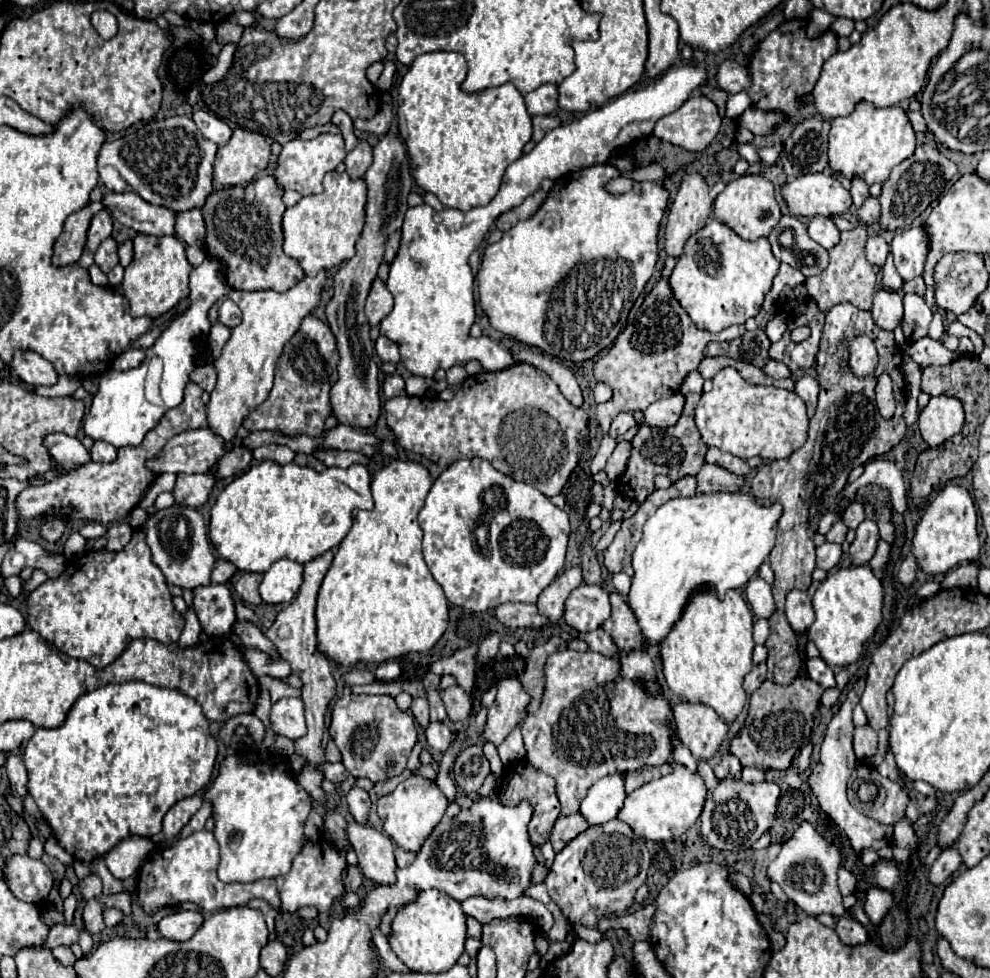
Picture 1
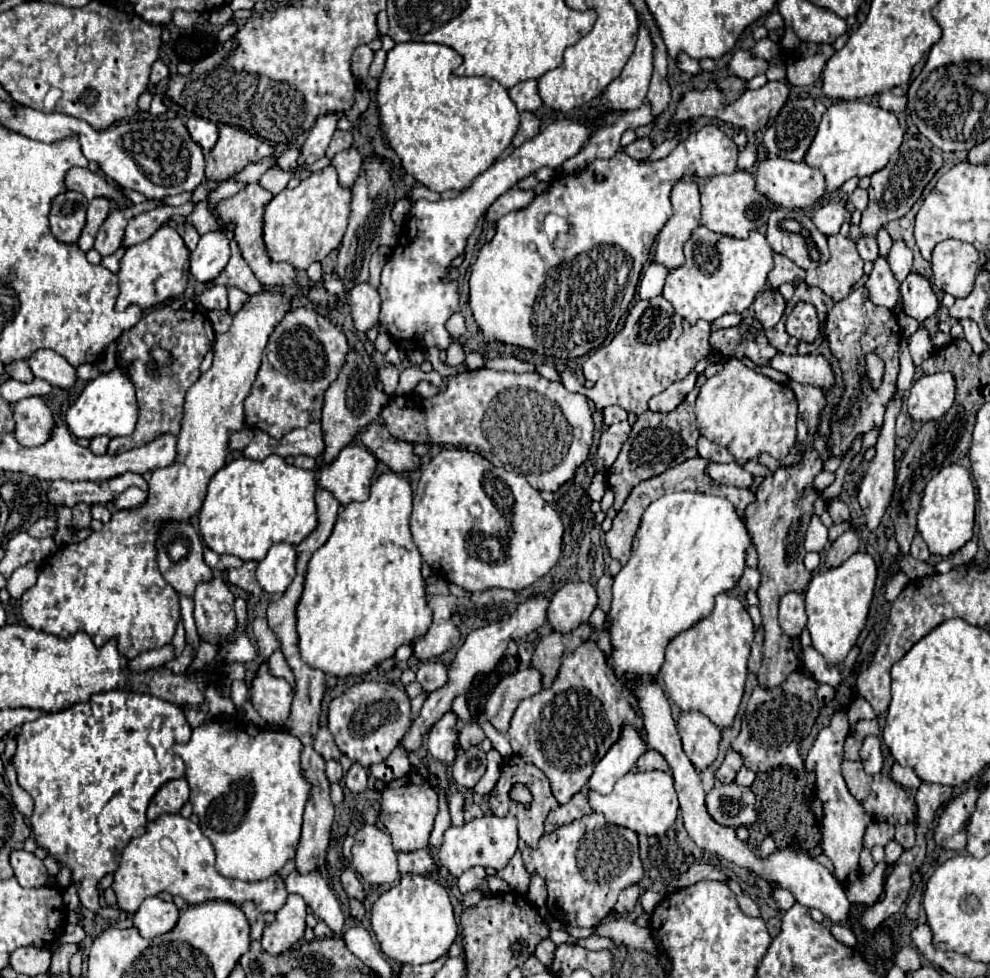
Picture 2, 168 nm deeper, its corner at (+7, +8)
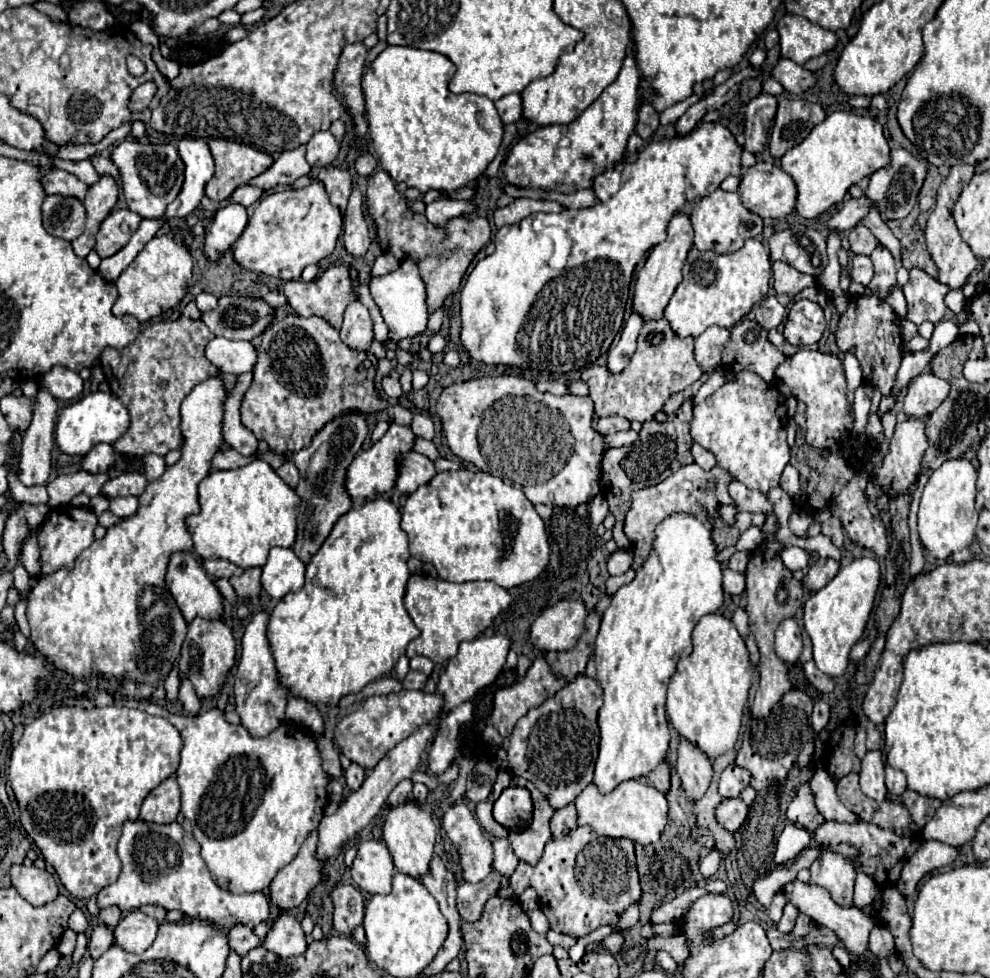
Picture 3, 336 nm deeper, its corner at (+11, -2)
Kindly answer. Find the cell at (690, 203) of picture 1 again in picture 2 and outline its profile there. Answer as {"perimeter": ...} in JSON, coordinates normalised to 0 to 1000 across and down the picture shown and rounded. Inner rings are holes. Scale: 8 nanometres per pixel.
{"perimeter":[[[689,182],[681,190],[679,213],[681,219],[667,235],[661,258],[661,268],[673,272],[673,276],[681,276],[691,270],[689,252],[707,229],[707,196],[697,182]]]}

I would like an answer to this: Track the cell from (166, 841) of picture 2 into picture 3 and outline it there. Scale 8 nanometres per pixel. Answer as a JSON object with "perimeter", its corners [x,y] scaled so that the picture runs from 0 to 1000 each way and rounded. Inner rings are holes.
{"perimeter":[[[145,838],[127,840],[123,845],[123,855],[119,859],[119,875],[123,879],[121,896],[115,904],[111,904],[99,912],[99,926],[101,928],[119,926],[123,933],[133,933],[145,924],[160,924],[160,926],[166,926],[168,930],[174,930],[174,928],[182,930],[184,935],[188,935],[192,939],[210,941],[226,951],[232,951],[234,945],[240,945],[240,943],[257,949],[263,943],[273,939],[273,918],[269,918],[269,914],[255,912],[255,914],[236,916],[234,912],[222,908],[214,900],[210,885],[208,885],[206,877],[202,875],[202,863],[180,840],[174,840],[174,843],[152,843]]]}

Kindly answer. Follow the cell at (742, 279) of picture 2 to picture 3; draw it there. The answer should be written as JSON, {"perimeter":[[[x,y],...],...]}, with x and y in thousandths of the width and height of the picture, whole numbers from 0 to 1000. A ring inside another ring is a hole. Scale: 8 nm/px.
{"perimeter":[[[756,243],[754,249],[739,260],[707,258],[705,254],[699,254],[689,280],[691,286],[677,305],[671,317],[671,325],[677,329],[683,344],[703,346],[719,331],[731,335],[743,333],[764,309],[772,307],[780,284],[780,270],[776,256],[764,243]]]}

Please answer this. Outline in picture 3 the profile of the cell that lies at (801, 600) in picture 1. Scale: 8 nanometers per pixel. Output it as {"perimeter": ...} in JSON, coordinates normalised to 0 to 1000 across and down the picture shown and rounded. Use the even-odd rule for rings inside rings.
{"perimeter":[[[794,632],[788,636],[784,644],[784,669],[794,677],[802,679],[806,677],[806,671],[810,667],[810,646],[804,636],[804,632]]]}

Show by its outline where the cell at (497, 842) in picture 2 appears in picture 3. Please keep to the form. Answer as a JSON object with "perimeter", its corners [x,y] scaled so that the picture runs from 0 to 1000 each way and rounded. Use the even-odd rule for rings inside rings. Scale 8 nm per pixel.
{"perimeter":[[[501,857],[497,861],[497,867],[499,867],[497,888],[503,890],[509,896],[515,896],[521,890],[521,885],[523,885],[523,877],[519,875],[515,861],[511,857]]]}

